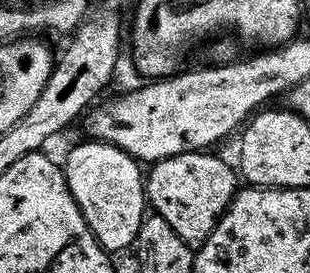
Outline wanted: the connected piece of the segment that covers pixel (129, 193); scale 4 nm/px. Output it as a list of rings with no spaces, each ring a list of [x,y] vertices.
[[[82,139],[82,142],[67,155],[66,161],[64,160],[64,172],[72,199],[76,199],[88,227],[94,233],[94,238],[101,243],[102,248],[107,251],[129,250],[140,231],[143,217],[148,213],[143,166],[129,157],[120,147],[103,141]]]

